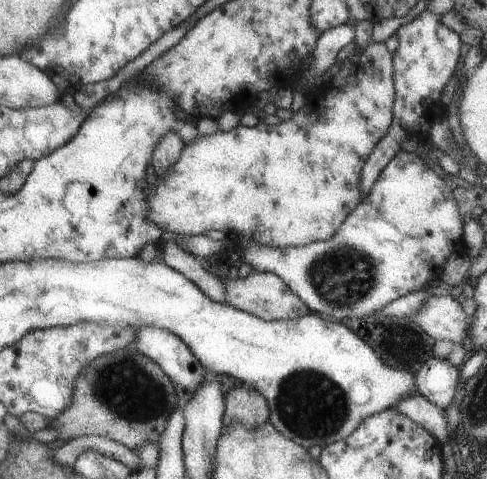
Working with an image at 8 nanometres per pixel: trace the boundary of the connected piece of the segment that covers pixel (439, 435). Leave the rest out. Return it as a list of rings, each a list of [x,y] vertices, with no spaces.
[[[412,392],[392,408],[401,411],[406,418],[413,419],[418,426],[425,427],[438,442],[442,442],[443,445],[450,443],[452,433],[448,432],[446,410],[436,406],[420,393]]]

